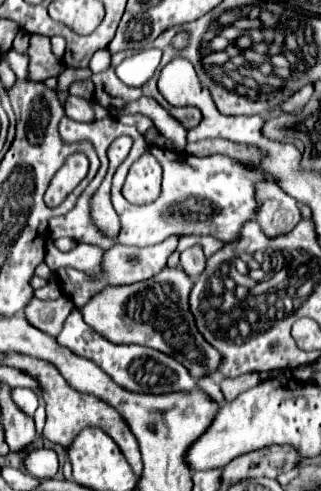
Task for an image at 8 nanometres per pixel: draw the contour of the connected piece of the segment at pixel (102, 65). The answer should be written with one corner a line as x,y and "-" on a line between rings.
100,48
98,52
94,52
92,60
90,60
90,70
92,72
102,72
110,66
110,52
108,48

